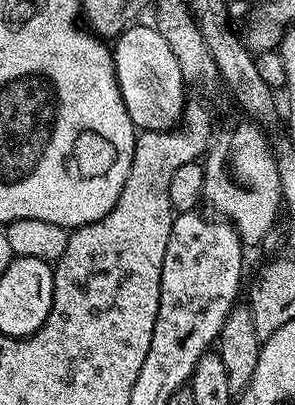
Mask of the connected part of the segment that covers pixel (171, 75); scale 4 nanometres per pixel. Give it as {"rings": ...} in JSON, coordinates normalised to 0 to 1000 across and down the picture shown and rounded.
{"rings":[[[475,62],[437,64],[403,94],[390,96],[376,116],[380,180],[393,193],[393,212],[407,222],[407,259],[417,279],[424,284],[434,279],[431,299],[458,311],[464,323],[576,321],[624,289],[631,205],[617,188],[617,168],[603,168],[603,148],[576,109],[563,109],[556,91],[529,77],[525,62]]]}

